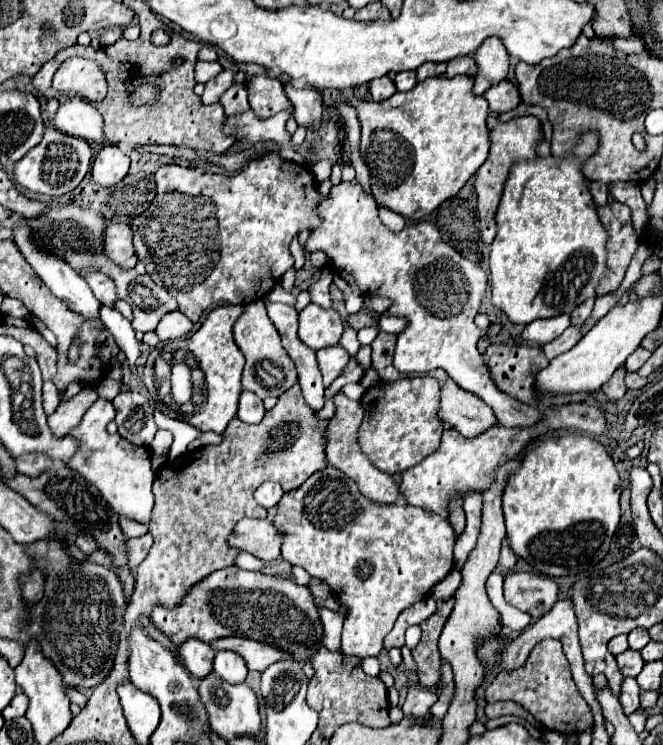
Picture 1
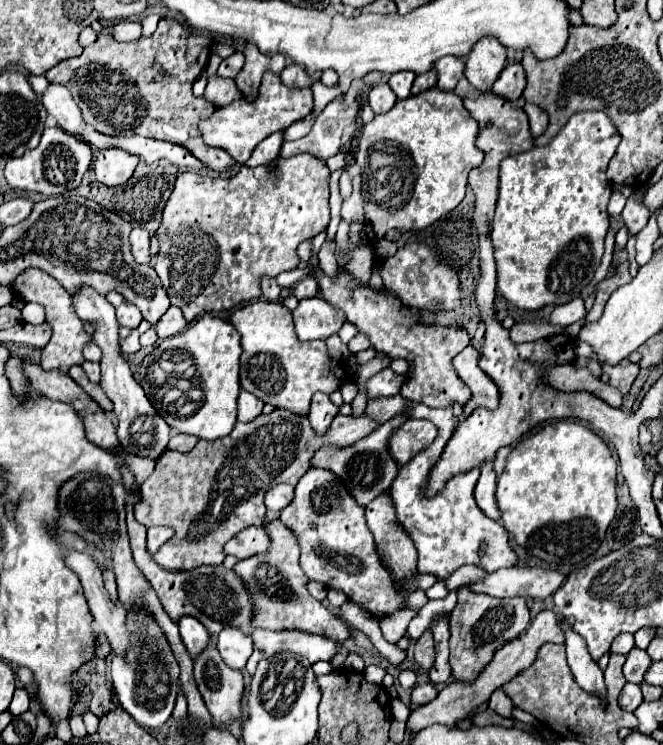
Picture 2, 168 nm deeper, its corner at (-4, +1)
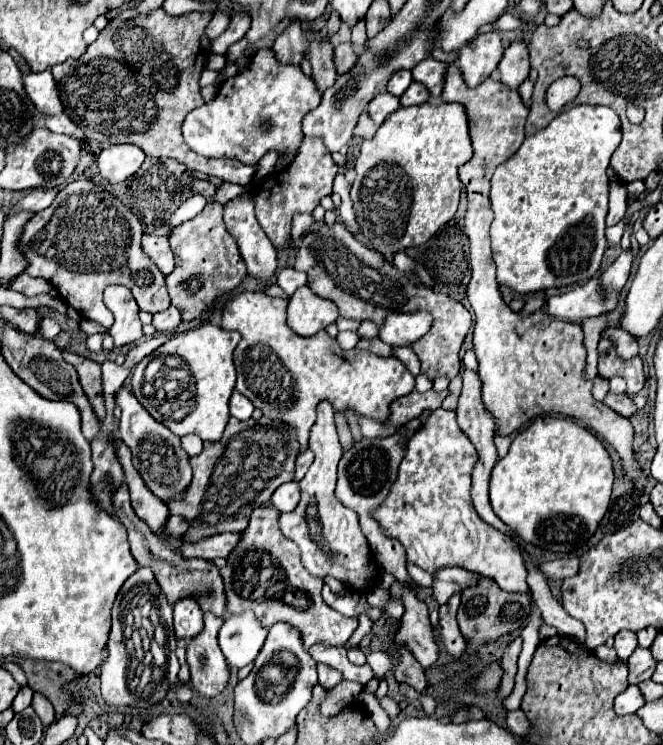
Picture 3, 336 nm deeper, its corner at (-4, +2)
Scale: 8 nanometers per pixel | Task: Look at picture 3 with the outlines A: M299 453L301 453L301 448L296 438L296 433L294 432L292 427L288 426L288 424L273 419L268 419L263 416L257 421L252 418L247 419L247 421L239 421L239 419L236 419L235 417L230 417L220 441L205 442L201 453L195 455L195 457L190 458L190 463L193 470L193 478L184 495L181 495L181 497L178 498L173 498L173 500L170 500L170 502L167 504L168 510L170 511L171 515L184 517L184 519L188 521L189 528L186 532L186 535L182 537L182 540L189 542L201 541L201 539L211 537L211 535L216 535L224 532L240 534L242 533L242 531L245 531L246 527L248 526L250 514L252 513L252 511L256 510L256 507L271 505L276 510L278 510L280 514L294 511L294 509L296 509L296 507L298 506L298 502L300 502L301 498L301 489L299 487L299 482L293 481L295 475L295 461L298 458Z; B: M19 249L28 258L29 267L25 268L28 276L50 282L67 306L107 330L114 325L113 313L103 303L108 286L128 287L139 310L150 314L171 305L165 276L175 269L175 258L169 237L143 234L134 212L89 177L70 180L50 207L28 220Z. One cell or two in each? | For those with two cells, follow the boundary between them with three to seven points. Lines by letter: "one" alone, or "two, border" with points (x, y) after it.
A: two, border (292, 481), (284, 482), (273, 492), (270, 497), (270, 504)
B: two, border (143, 234), (140, 244), (141, 249), (165, 275)

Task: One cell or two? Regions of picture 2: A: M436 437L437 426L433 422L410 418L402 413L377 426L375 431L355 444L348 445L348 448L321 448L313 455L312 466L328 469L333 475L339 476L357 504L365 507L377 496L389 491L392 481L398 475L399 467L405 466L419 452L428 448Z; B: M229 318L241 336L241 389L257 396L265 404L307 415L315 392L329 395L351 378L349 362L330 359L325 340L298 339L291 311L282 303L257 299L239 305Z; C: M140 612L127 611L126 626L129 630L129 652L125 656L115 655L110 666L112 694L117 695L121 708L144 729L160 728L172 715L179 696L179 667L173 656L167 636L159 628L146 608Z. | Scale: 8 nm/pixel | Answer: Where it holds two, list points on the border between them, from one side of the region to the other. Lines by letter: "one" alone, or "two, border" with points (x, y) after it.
A: two, border (407, 418), (389, 434), (386, 441), (386, 449), (389, 456), (398, 467)
B: one
C: one

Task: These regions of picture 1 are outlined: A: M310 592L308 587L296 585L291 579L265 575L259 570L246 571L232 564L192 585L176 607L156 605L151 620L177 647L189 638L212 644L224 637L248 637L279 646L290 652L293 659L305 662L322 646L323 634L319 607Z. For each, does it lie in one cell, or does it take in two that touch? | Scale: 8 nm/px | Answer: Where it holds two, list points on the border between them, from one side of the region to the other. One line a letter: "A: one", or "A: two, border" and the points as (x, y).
A: one

